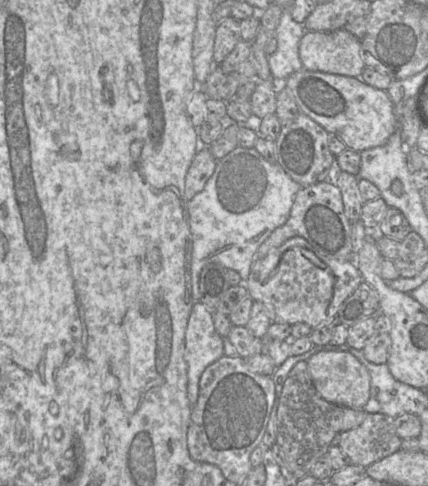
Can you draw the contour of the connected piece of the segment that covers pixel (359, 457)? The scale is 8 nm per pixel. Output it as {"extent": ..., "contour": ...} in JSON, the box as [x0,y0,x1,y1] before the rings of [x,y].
{"extent":[338,413,402,468],"contour":[[[366,413],[360,426],[338,435],[338,446],[348,456],[352,464],[367,468],[401,449],[402,438],[396,432],[394,419],[385,414]]]}

